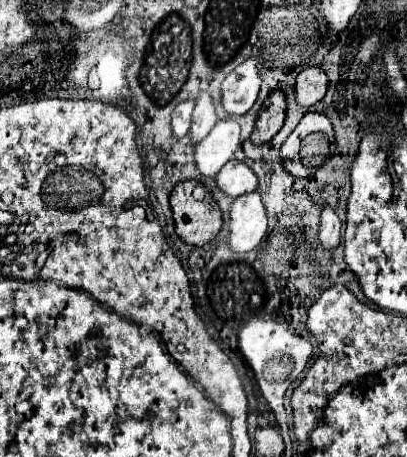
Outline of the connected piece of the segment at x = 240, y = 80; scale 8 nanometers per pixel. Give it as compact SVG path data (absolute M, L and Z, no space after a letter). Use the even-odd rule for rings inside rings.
M254 59L238 65L222 83L222 107L228 115L244 115L256 101L260 91L260 71Z

